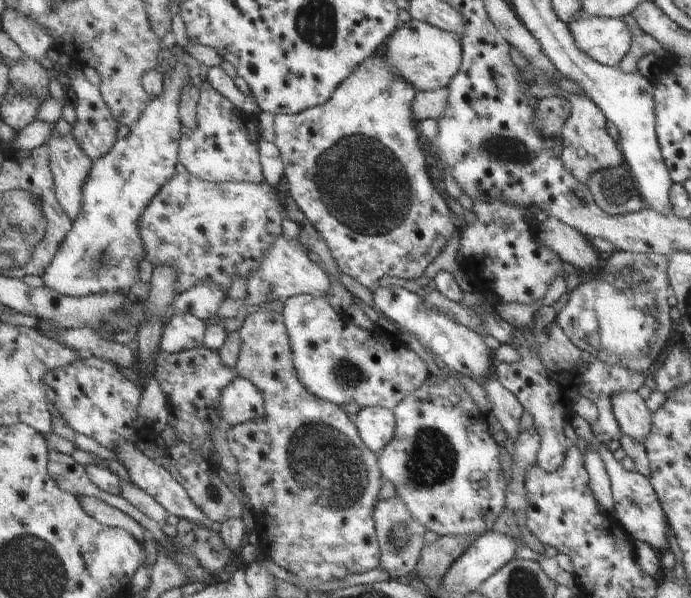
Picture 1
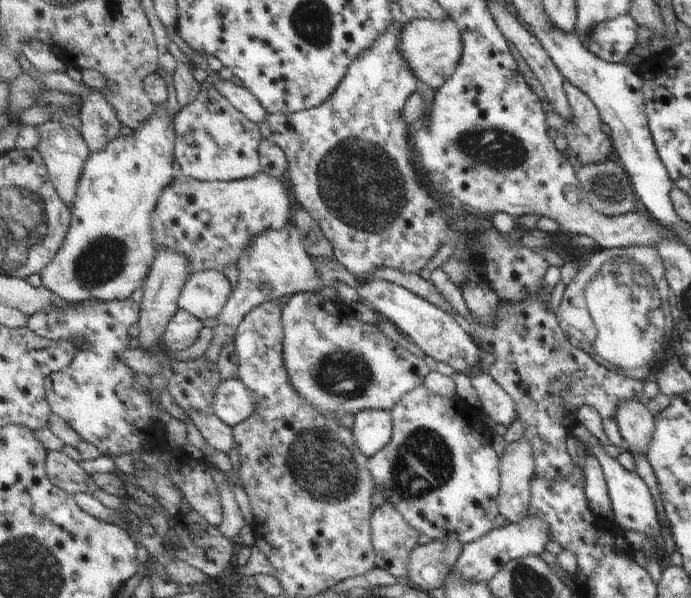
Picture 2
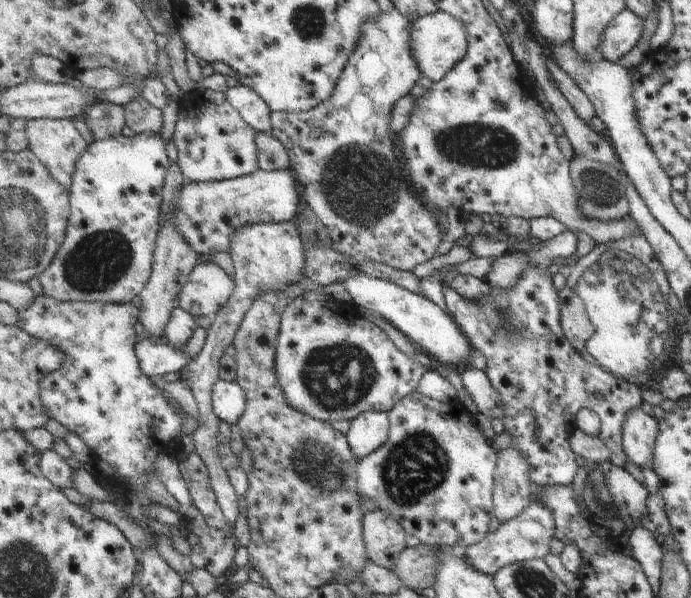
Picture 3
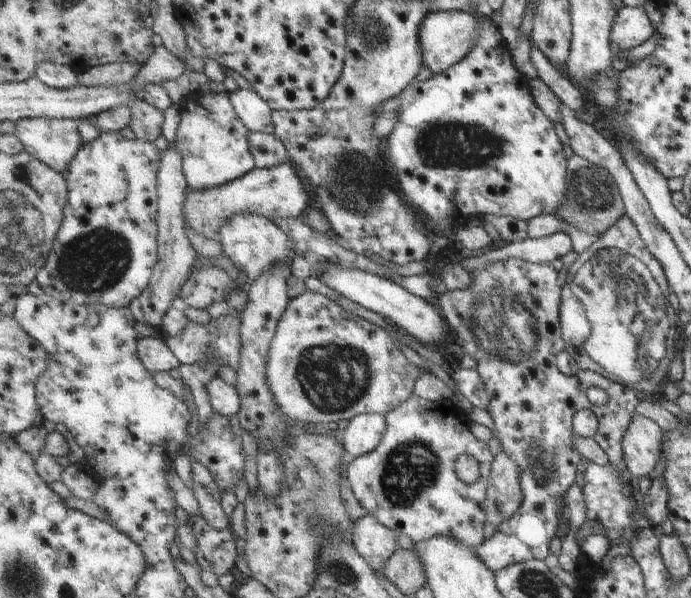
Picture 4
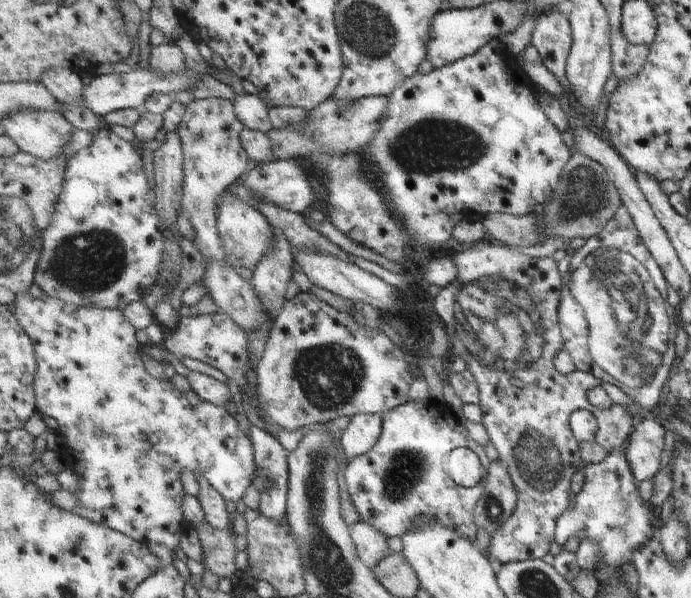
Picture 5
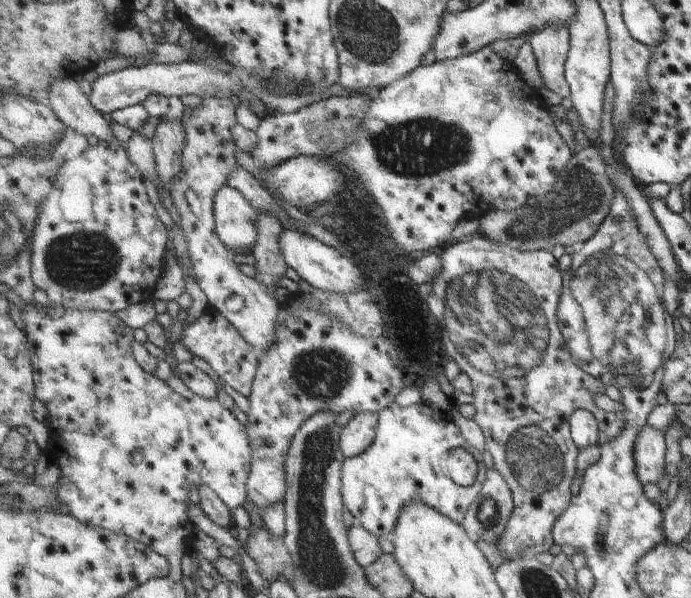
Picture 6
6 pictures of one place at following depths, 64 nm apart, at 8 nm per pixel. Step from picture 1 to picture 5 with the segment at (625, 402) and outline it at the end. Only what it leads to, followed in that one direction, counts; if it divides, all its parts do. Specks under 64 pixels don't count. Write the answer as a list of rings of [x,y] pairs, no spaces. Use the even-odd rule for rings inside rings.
[[[652,417],[636,420],[625,448],[635,479],[651,481],[659,474],[659,458],[665,446],[664,429]]]

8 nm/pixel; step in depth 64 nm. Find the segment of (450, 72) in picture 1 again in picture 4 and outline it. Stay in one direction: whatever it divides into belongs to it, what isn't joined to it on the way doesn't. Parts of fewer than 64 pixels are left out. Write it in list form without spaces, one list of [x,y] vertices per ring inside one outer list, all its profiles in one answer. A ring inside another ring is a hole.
[[[434,11],[422,23],[420,42],[423,52],[423,63],[433,74],[441,73],[467,58],[476,46],[480,30],[480,18],[464,11]]]

